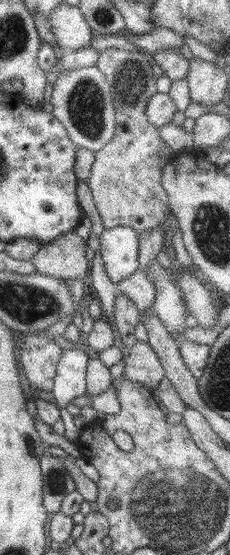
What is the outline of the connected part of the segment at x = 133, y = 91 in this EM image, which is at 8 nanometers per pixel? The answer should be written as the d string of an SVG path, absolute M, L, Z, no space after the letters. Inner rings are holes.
M109 48L99 52L96 66L106 76L114 94L114 107L116 110L116 127L114 138L101 150L95 152L94 163L87 184L91 189L95 206L102 218L104 228L116 226L129 226L137 233L151 230L161 224L167 224L169 197L162 187L162 168L167 161L178 151L169 147L160 138L160 129L153 126L146 117L146 108L149 99L157 92L157 78L153 75L152 66L156 64L154 55L143 50L127 51Z

